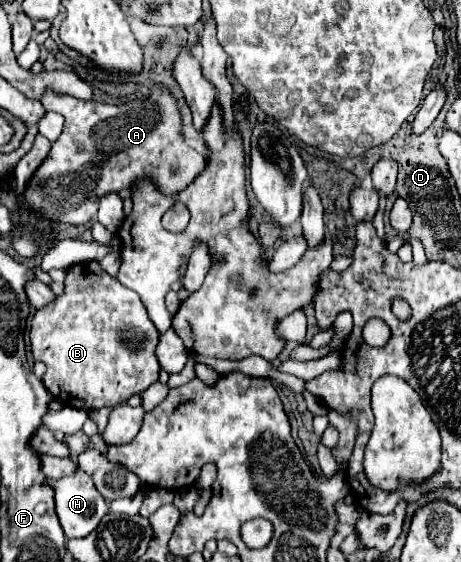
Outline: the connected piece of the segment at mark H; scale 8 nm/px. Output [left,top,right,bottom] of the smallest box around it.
[49,471,109,539]

